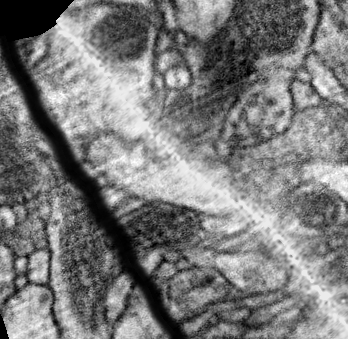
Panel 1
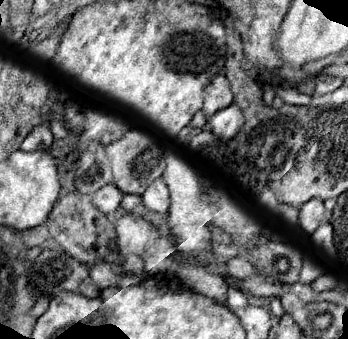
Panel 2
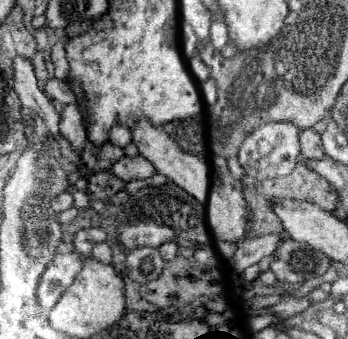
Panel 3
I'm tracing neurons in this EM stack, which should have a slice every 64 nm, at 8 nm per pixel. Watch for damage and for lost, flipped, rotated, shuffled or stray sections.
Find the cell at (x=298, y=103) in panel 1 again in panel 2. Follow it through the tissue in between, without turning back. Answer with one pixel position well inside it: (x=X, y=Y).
(x=312, y=215)

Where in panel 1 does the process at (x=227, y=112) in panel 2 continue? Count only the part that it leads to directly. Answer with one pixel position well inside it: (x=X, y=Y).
(x=178, y=79)

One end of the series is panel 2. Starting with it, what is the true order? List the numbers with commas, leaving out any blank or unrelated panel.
2, 3, 1

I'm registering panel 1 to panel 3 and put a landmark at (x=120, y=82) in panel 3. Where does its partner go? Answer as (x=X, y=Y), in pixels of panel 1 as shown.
(x=79, y=118)

